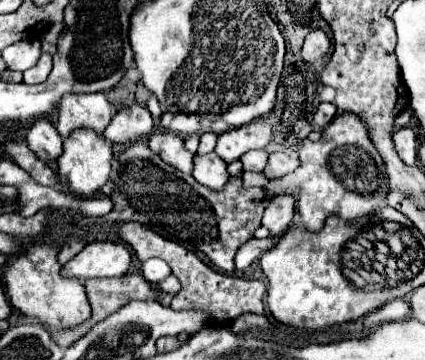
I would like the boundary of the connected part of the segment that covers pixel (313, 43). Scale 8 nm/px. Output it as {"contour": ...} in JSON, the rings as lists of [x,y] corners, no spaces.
{"contour":[[[313,28],[313,30],[307,34],[305,42],[303,42],[303,50],[301,50],[303,60],[305,60],[305,62],[315,62],[317,58],[321,58],[321,56],[327,54],[329,46],[331,46],[329,36],[327,36],[321,28]]]}

